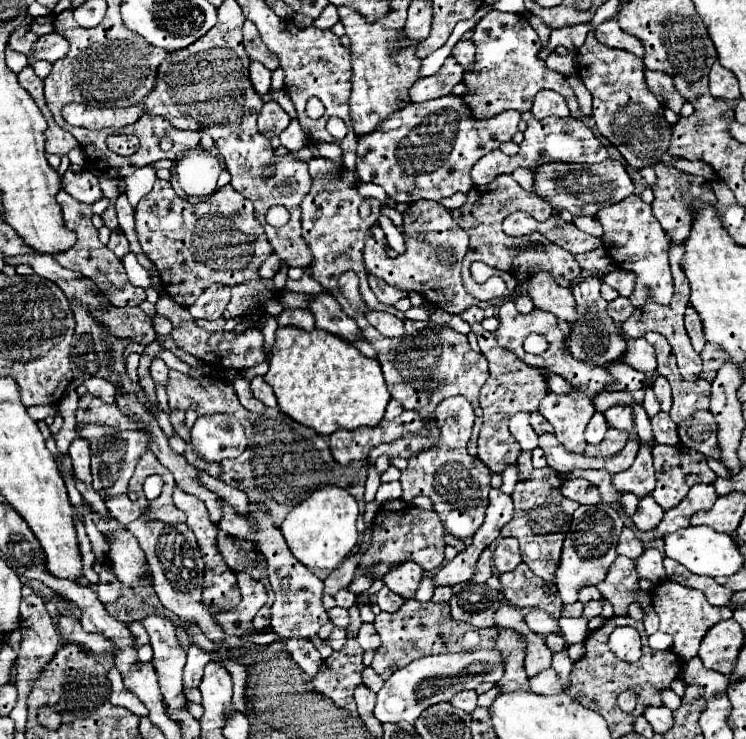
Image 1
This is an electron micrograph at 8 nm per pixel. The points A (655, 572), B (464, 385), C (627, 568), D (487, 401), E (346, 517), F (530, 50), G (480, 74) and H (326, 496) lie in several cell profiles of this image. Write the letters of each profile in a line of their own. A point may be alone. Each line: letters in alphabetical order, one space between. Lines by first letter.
A
B
C
D
E H
F G

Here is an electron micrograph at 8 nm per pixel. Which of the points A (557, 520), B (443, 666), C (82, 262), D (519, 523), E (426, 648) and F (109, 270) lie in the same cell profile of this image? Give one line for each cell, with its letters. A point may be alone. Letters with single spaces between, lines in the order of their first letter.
A D
B
C F
E

